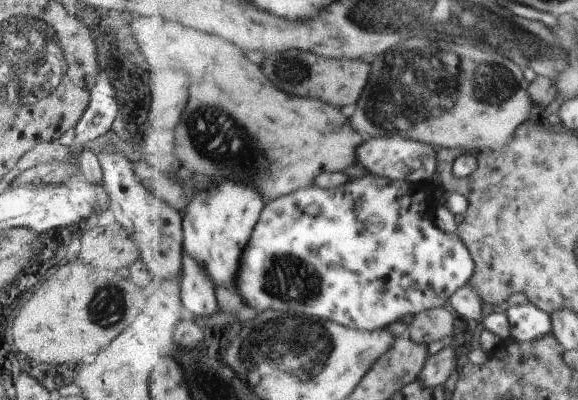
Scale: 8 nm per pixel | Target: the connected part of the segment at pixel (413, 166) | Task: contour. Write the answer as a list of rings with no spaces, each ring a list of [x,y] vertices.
[[[385,136],[363,140],[356,152],[358,164],[370,174],[393,181],[427,183],[438,172],[438,149],[434,146],[409,139],[407,136]]]

